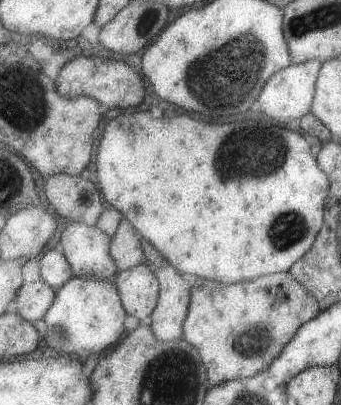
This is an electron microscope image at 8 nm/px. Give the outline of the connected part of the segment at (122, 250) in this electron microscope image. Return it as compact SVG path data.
M126 220L113 237L113 256L122 270L132 269L146 261L144 243L138 229Z

